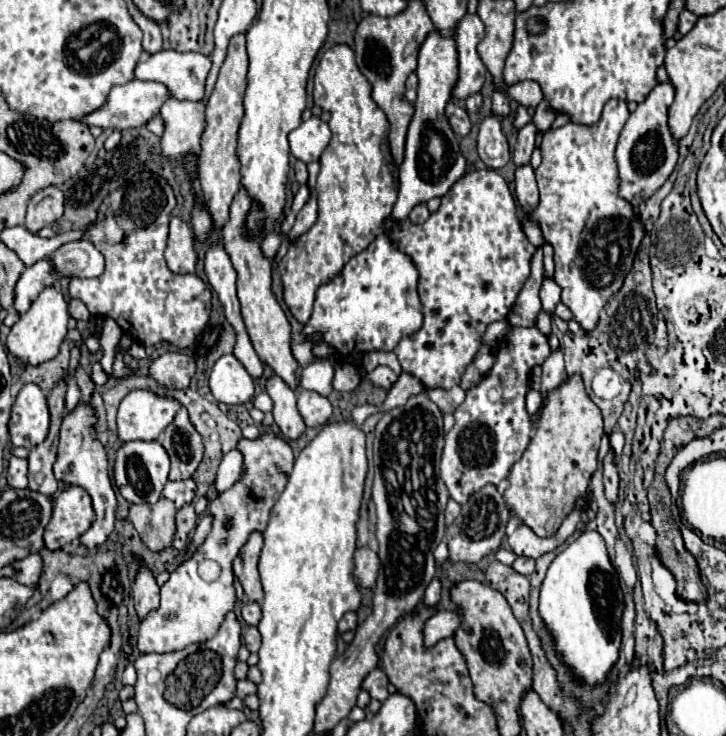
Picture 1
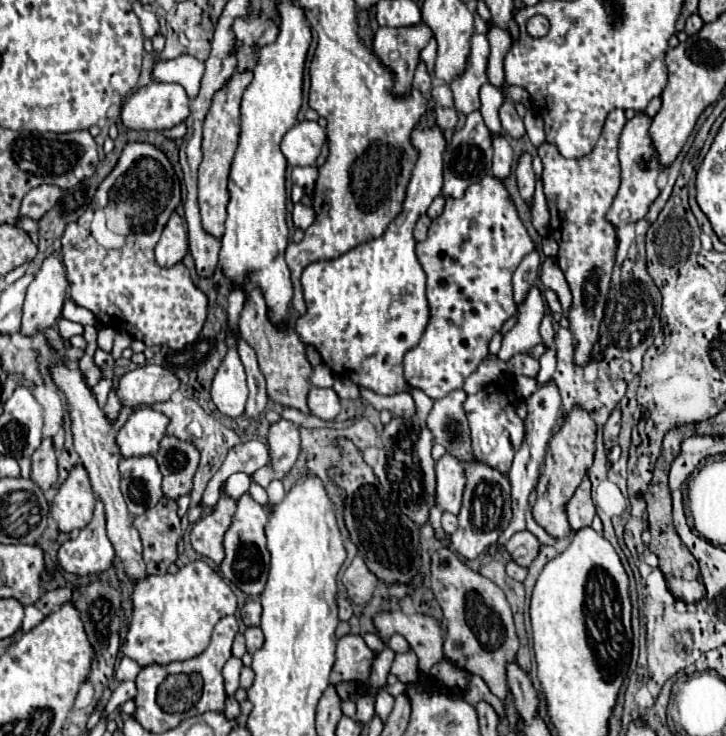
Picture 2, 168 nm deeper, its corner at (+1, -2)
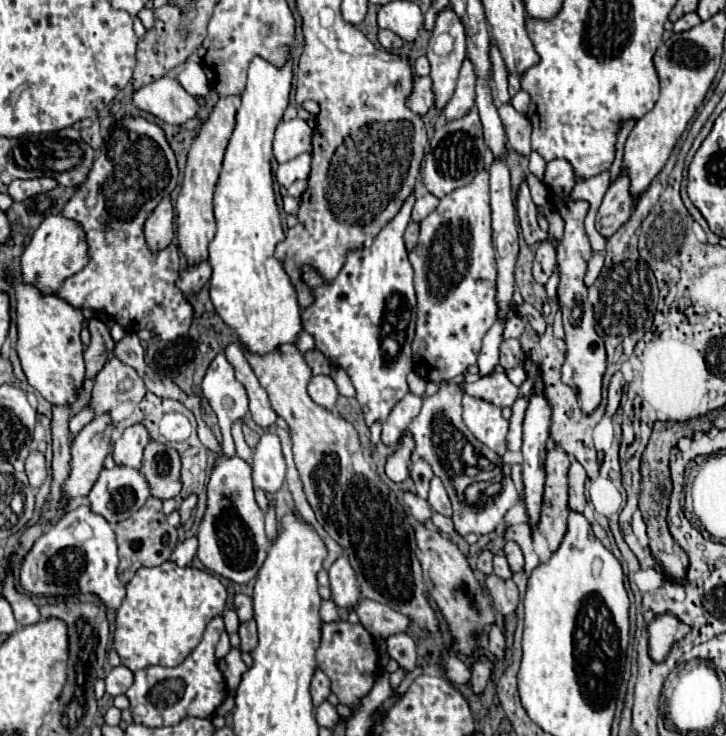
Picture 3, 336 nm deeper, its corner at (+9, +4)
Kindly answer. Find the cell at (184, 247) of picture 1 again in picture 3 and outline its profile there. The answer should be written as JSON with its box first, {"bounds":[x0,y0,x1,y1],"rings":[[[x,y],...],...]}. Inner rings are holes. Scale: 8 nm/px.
{"bounds":[145,197,175,253],"rings":[[[163,197],[159,207],[153,211],[153,215],[145,223],[145,239],[153,253],[171,245],[171,241],[175,237],[173,219],[175,219],[173,205],[171,205],[169,197]]]}

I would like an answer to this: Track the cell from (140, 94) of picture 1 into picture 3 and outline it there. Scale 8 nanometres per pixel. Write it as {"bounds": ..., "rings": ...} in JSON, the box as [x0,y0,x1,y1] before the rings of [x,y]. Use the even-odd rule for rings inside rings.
{"bounds":[133,75,197,125],"rings":[[[163,75],[161,79],[135,91],[133,105],[171,125],[183,125],[197,113],[195,97],[189,95],[171,75]]]}

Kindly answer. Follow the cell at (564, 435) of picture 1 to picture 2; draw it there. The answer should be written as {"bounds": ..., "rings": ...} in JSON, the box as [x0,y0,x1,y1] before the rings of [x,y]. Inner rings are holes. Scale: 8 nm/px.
{"bounds":[533,407,595,541],"rings":[[[575,407],[561,423],[561,429],[557,435],[551,439],[547,459],[543,463],[543,473],[537,485],[537,503],[533,505],[533,517],[535,521],[557,541],[563,541],[571,535],[571,527],[567,521],[567,503],[573,497],[575,489],[579,487],[581,479],[587,475],[589,465],[593,463],[593,453],[595,453],[595,421],[591,415]]]}

